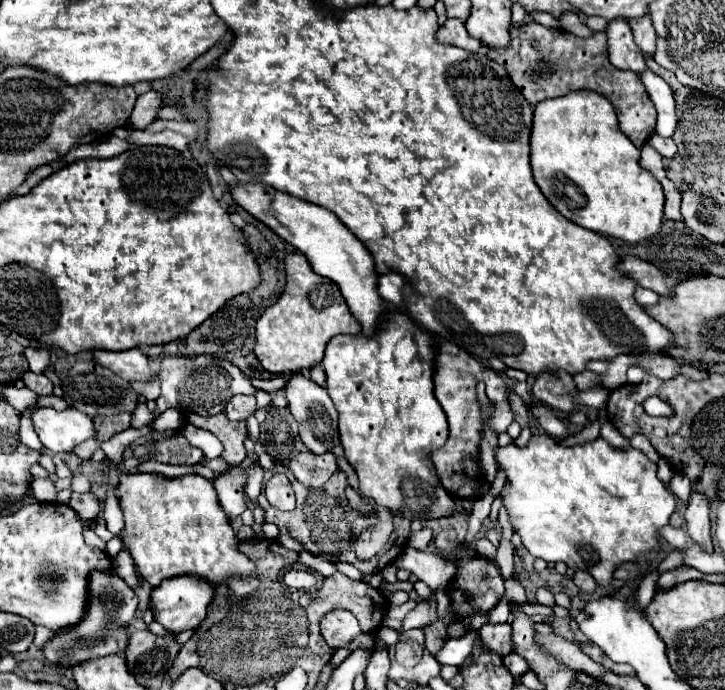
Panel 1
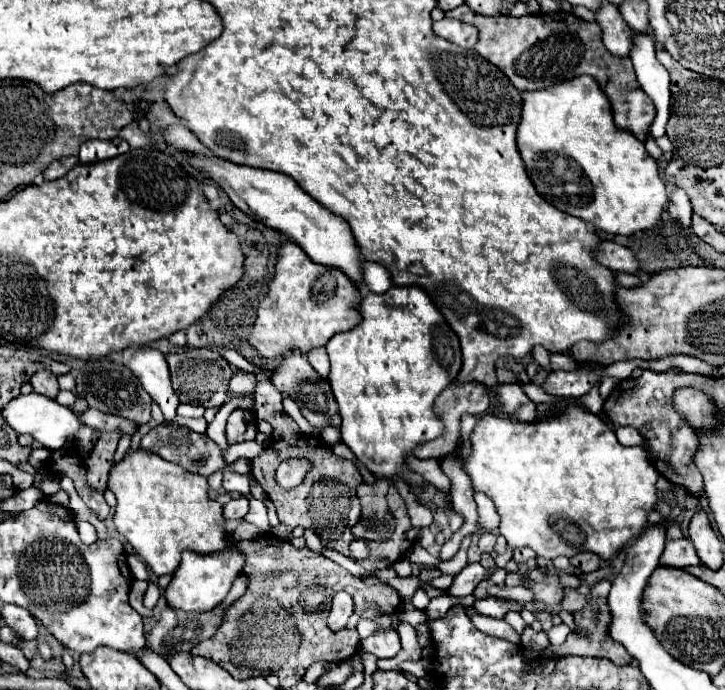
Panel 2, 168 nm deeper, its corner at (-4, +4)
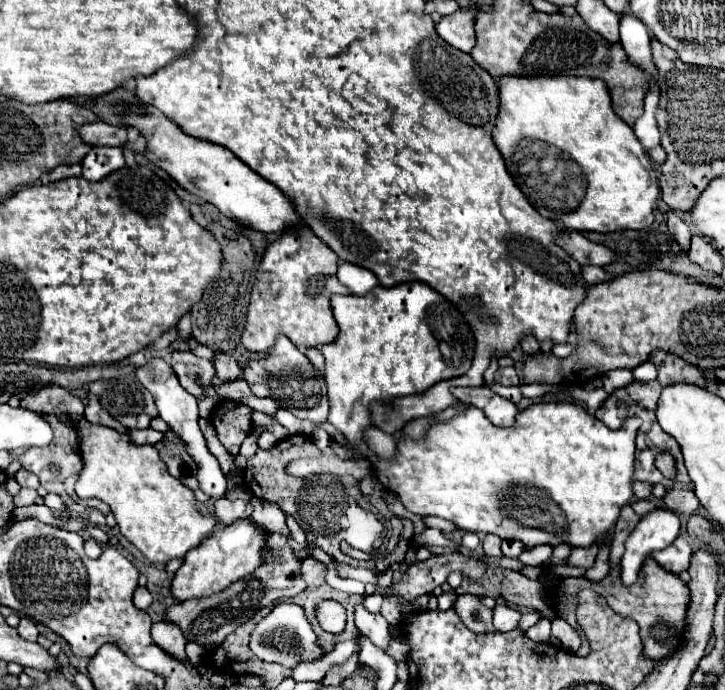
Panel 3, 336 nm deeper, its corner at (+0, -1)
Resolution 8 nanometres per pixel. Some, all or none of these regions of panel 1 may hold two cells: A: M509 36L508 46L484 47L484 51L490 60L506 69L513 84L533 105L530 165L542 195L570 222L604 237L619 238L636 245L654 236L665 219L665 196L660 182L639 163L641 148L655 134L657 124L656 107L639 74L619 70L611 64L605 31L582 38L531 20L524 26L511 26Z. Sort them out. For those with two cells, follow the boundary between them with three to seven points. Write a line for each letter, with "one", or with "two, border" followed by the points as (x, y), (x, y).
A: two, border (533, 105), (573, 90), (597, 92), (613, 107), (619, 129), (640, 149)

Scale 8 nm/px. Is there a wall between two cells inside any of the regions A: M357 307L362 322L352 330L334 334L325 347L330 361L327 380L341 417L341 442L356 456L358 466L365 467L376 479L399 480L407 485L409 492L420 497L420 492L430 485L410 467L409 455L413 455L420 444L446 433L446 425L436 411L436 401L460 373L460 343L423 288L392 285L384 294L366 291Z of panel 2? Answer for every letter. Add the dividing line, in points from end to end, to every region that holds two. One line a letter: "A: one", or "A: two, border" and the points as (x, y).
A: one

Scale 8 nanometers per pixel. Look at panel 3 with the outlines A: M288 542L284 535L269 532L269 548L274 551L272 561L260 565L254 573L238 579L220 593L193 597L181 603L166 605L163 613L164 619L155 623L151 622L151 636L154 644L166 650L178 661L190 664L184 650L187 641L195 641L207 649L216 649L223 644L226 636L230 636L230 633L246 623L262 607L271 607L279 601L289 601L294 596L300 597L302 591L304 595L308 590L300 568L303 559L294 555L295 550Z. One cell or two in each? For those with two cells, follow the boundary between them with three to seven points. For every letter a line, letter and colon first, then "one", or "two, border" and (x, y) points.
A: two, border (164, 619), (177, 624), (187, 640)

